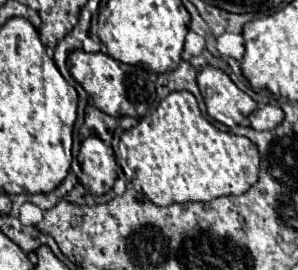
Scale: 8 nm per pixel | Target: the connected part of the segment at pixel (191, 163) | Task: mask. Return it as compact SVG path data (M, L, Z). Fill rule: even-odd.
M172 92L160 106L144 116L134 128L122 134L122 142L128 148L128 164L134 168L142 192L156 206L170 206L176 202L210 202L220 196L244 194L250 186L258 182L258 148L244 136L232 132L222 132L214 128L198 108L198 102L192 92Z

